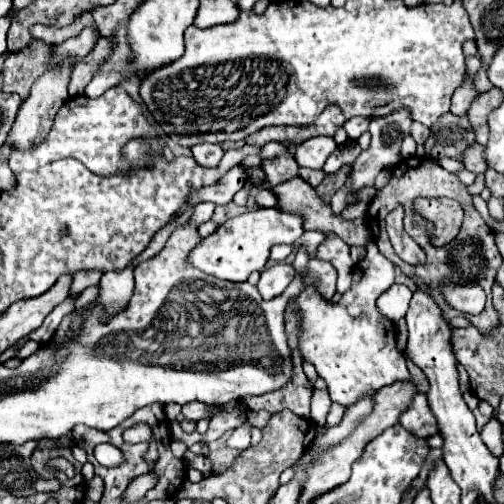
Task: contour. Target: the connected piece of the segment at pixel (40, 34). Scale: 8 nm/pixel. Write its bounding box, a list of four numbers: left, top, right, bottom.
[30,10,94,44]

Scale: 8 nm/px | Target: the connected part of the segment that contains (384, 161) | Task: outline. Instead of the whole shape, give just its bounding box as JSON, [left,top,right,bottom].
[354,110,412,190]

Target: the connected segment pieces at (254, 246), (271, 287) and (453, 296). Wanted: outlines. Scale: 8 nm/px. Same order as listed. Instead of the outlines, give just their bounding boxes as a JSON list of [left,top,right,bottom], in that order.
[[188,208,304,282],[256,262,294,300],[444,284,486,314]]

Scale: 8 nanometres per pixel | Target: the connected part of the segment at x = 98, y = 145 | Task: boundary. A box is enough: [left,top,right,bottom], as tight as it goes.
[8,88,164,176]

